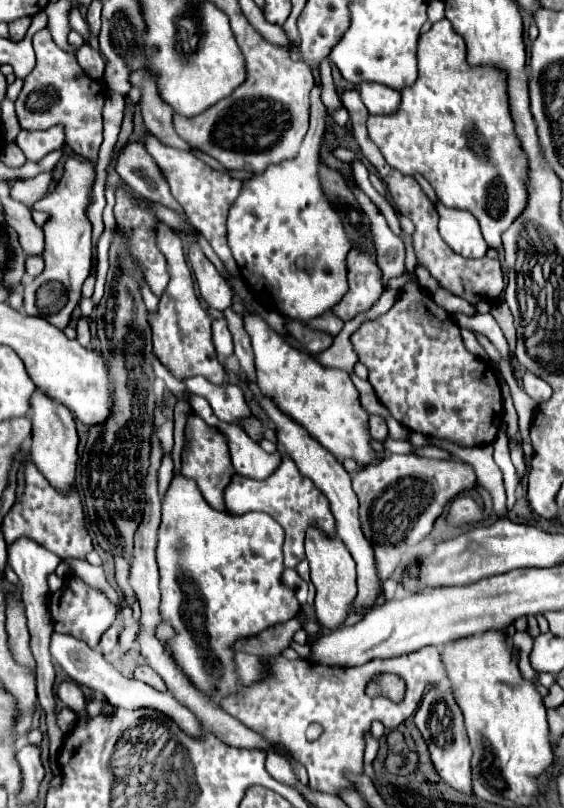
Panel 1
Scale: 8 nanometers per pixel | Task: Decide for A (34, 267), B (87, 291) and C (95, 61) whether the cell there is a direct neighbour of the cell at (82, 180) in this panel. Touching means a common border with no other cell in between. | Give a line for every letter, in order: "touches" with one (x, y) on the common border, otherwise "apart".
A: touches (42, 270)
B: touches (87, 276)
C: apart

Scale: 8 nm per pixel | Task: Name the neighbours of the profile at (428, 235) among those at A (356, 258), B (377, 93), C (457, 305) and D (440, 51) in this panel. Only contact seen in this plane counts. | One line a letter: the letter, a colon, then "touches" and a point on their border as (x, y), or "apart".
A: apart
B: touches (363, 101)
C: touches (457, 295)
D: touches (382, 152)

